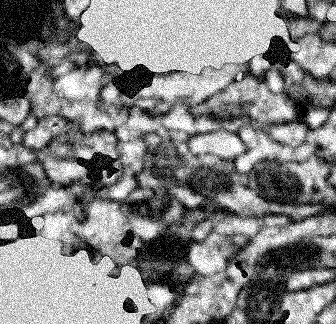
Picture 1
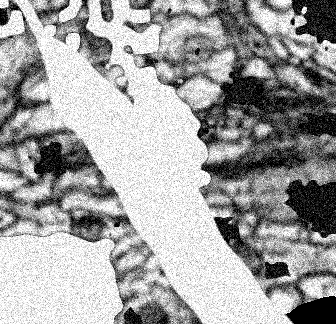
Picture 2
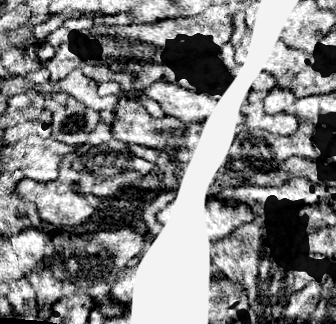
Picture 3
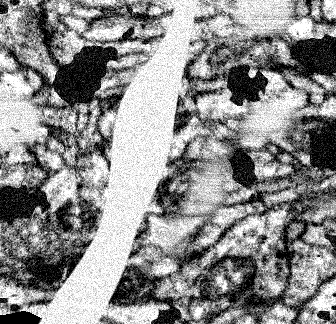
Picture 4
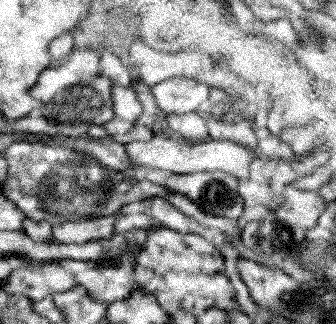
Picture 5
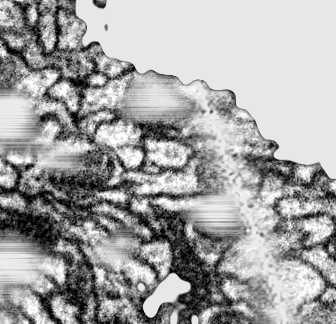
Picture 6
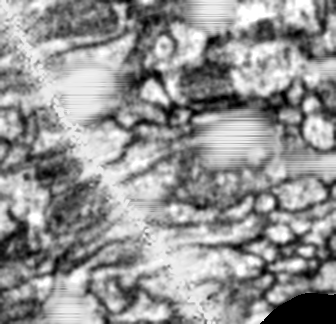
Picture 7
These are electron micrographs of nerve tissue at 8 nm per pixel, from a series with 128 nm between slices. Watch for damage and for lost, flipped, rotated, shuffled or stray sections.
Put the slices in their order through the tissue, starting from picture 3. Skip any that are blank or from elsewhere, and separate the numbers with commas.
3, 1, 6, 4, 2, 5, 7

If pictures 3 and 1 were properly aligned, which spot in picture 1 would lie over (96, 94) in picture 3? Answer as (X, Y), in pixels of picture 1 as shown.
(150, 138)

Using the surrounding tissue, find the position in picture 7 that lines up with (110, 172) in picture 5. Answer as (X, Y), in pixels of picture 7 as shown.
(173, 161)

